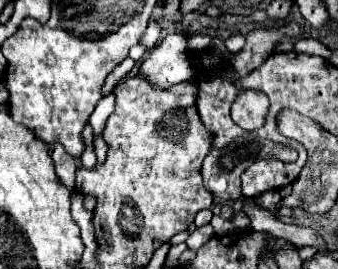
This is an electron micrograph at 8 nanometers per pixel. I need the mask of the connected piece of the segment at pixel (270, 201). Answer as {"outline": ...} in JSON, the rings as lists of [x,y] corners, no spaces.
{"outline":[[[271,189],[271,191],[267,191],[267,193],[263,193],[263,195],[259,195],[259,197],[255,199],[257,205],[263,205],[263,207],[269,209],[271,213],[275,213],[275,205],[277,205],[279,201],[281,201],[281,195],[279,195],[277,189]]]}

